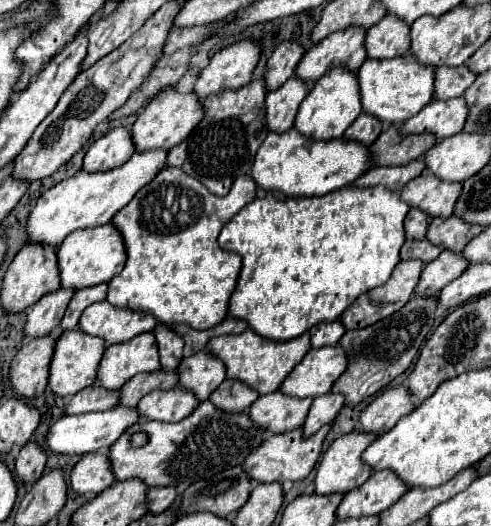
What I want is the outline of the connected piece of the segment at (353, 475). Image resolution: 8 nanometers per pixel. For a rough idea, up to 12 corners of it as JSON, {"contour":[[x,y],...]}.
{"contour":[[352,431],[322,455],[316,495],[348,493],[370,471],[360,455],[376,435]]}

